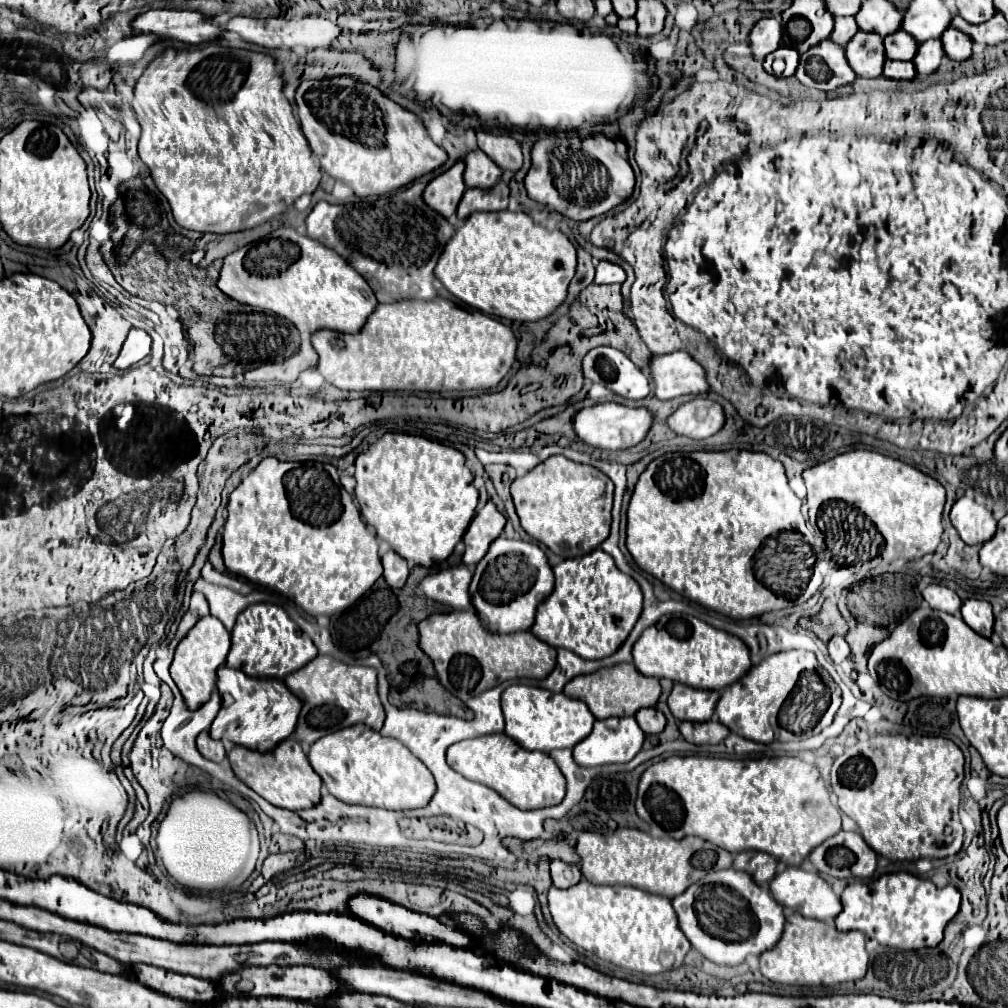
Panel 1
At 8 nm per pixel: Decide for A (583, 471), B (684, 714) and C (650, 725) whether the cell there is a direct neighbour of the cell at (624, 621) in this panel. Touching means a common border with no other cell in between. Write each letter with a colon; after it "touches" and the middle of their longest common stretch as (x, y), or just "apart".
A: touches (581, 555)
B: apart
C: apart

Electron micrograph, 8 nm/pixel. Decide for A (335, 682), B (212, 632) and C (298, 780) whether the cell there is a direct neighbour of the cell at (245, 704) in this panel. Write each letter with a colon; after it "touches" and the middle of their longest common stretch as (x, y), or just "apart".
A: touches (297, 698)
B: touches (216, 676)
C: touches (260, 750)

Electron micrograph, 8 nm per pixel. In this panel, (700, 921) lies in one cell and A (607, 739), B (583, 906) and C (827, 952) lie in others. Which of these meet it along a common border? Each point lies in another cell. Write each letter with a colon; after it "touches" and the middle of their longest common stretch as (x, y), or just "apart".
A: apart
B: touches (678, 923)
C: touches (778, 940)

